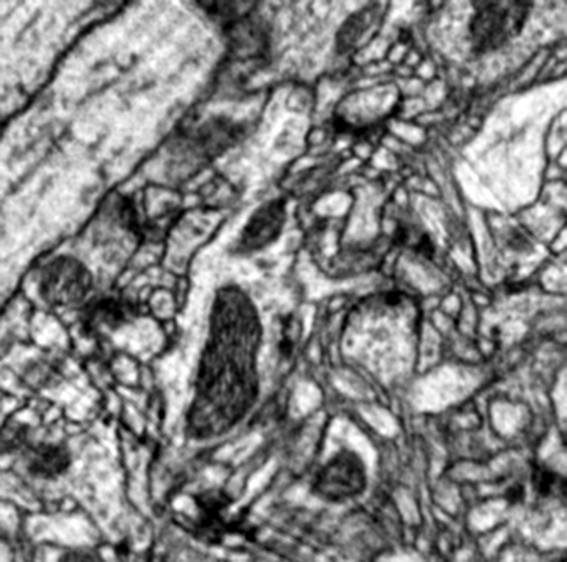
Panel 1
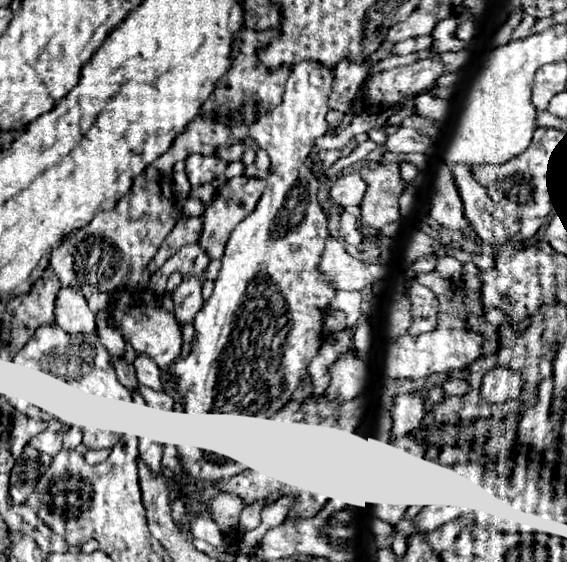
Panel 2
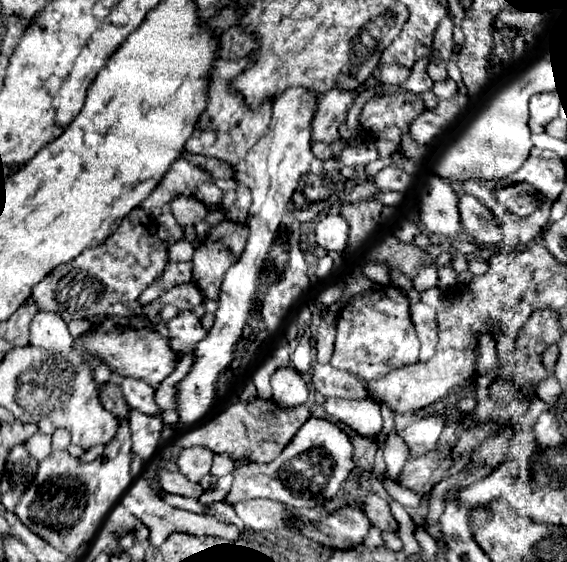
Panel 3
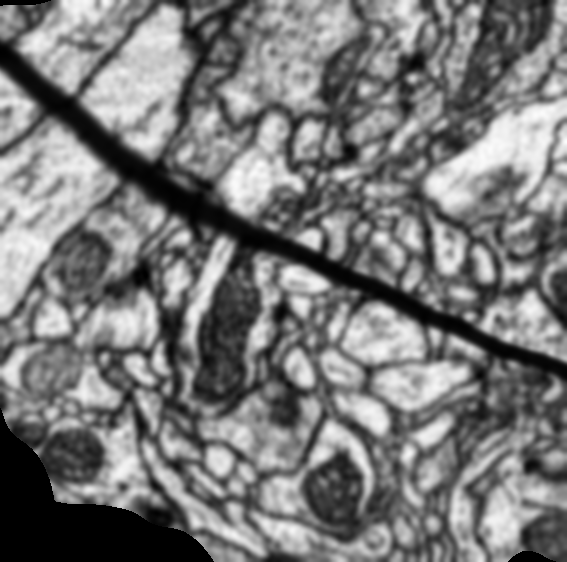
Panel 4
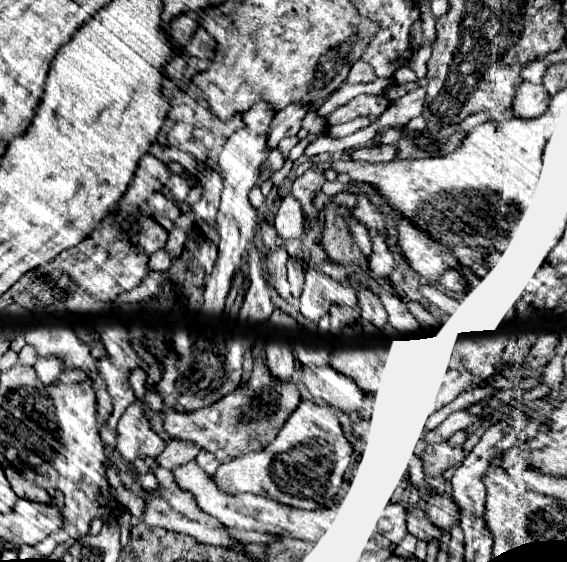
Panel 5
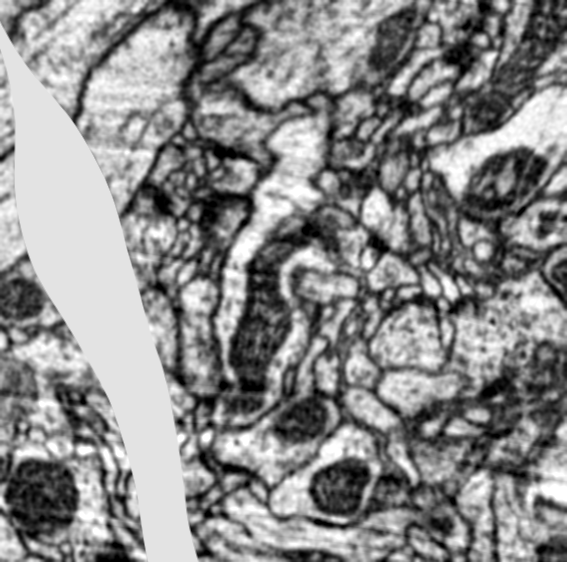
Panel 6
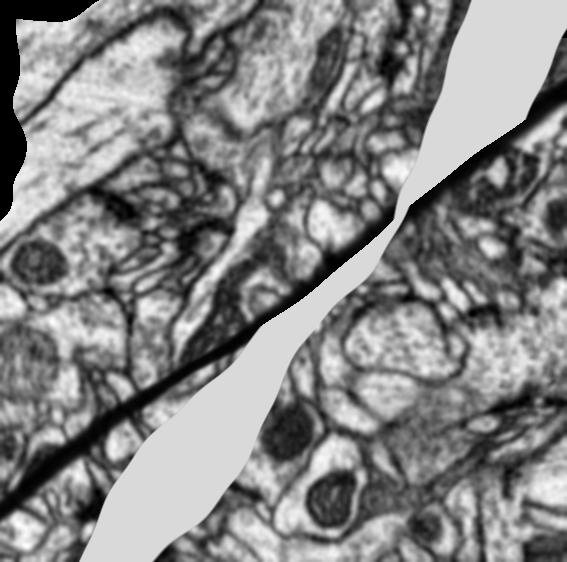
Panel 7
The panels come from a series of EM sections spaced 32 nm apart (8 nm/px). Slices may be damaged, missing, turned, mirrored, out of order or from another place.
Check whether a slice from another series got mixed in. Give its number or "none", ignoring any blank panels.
none

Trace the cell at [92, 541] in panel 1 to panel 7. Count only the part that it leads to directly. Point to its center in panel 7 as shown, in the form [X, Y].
[17, 530]

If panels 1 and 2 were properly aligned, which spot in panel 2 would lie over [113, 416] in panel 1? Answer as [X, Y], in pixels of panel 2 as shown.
[130, 442]

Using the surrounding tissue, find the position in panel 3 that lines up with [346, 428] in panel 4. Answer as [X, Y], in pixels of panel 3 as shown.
[328, 426]

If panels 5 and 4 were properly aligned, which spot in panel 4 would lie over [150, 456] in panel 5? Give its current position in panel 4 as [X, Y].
[190, 463]

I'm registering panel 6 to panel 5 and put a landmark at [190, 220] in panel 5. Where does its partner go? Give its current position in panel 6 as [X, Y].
[211, 192]

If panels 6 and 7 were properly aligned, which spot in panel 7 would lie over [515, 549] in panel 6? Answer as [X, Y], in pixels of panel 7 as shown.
[501, 549]

